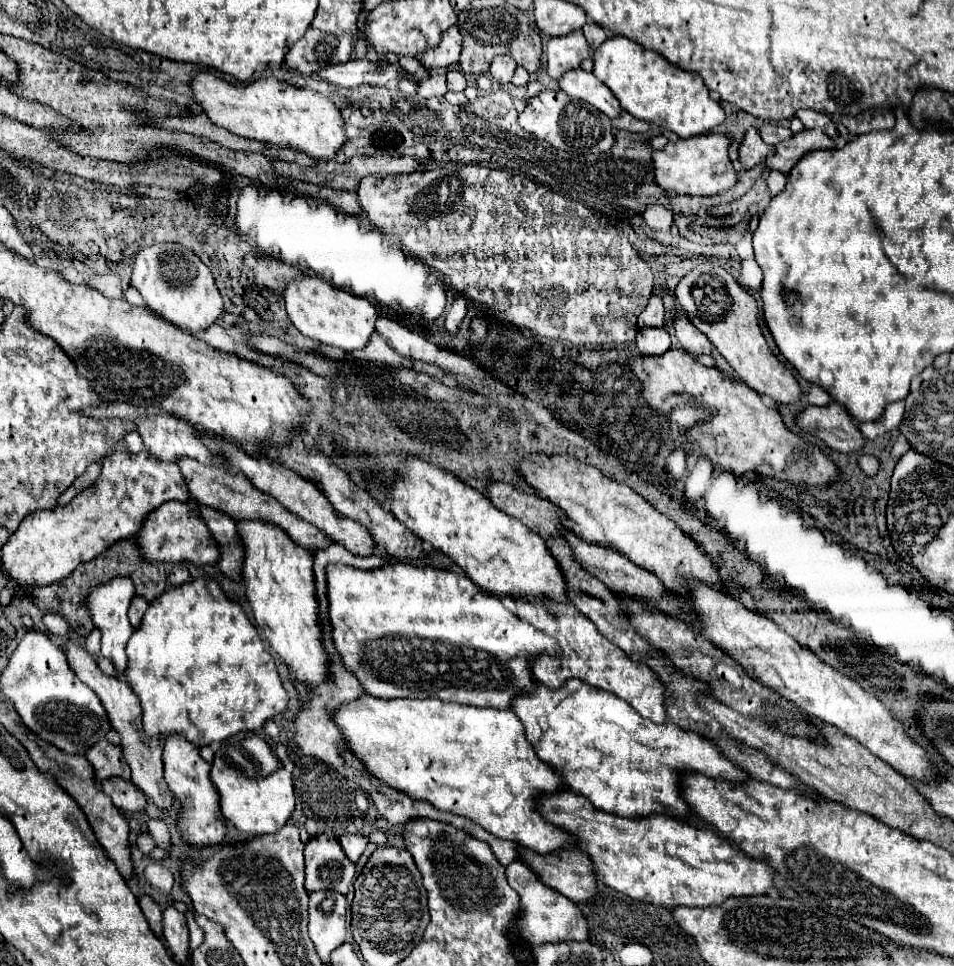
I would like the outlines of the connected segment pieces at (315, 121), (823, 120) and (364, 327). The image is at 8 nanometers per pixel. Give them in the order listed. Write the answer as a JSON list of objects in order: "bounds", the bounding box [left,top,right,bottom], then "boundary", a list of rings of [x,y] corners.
[{"bounds":[189,73,347,161],"boundary":[[[197,73],[189,85],[203,113],[215,125],[233,135],[261,143],[265,141],[277,147],[289,147],[321,161],[331,159],[347,141],[343,117],[331,99],[309,89],[297,89],[277,77],[257,79],[249,85],[231,85],[213,73]]]},{"bounds":[797,109,831,129],"boundary":[[[801,109],[801,113],[797,113],[797,119],[801,119],[801,123],[805,127],[821,127],[821,129],[831,123],[831,119],[827,115],[815,113],[815,111],[805,111],[805,109]]]},{"bounds":[283,275,379,353],"boundary":[[[303,275],[289,281],[283,291],[283,299],[285,299],[287,315],[291,323],[299,329],[299,333],[319,343],[339,347],[351,353],[363,349],[369,337],[375,333],[375,319],[379,317],[377,309],[365,297],[357,297],[351,295],[349,291],[337,289],[321,277]]]}]

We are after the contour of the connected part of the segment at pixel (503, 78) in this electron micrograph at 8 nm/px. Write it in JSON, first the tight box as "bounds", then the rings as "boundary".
{"bounds":[489,55,517,85],"boundary":[[[499,55],[497,59],[493,59],[489,73],[491,73],[493,81],[505,85],[505,83],[511,81],[515,67],[517,67],[517,63],[513,61],[513,57],[509,57],[509,55]]]}

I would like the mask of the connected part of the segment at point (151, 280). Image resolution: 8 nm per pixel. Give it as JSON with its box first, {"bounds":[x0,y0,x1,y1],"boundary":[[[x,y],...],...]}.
{"bounds":[131,243,223,331],"boundary":[[[161,243],[141,249],[135,257],[131,287],[141,293],[155,313],[187,331],[205,331],[223,313],[223,299],[209,267],[201,263],[191,249],[177,243]]]}

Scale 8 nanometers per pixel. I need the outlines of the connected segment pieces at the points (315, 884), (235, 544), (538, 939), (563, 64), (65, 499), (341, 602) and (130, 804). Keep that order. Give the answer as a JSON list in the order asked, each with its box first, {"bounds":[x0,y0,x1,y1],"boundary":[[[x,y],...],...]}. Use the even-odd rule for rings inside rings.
[{"bounds":[305,835,355,895],"boundary":[[[317,835],[305,845],[305,889],[339,891],[347,895],[355,865],[347,859],[337,839]]]},{"bounds":[199,505,243,581],"boundary":[[[199,505],[199,517],[207,525],[211,537],[217,541],[221,557],[217,561],[219,569],[233,581],[241,581],[241,567],[243,567],[243,545],[237,537],[235,521],[211,507]]]},{"bounds":[505,859,589,947],"boundary":[[[515,859],[511,865],[507,865],[505,875],[507,875],[507,883],[519,893],[519,899],[521,899],[521,915],[517,919],[517,927],[519,927],[519,937],[525,939],[529,947],[535,947],[541,943],[589,939],[587,921],[583,919],[575,903],[565,899],[565,895],[553,891],[551,887],[543,887],[543,883],[537,879],[537,875],[533,875],[533,871],[529,871],[529,867],[525,867],[525,863]]]},{"bounds":[547,31,591,79],"boundary":[[[573,31],[565,37],[551,37],[547,41],[547,73],[553,79],[559,79],[565,71],[579,67],[589,55],[591,49],[583,31]]]},{"bounds":[59,463,101,507],"boundary":[[[93,463],[71,487],[69,487],[69,491],[65,491],[65,495],[61,495],[61,499],[59,499],[59,505],[63,507],[63,505],[67,505],[67,503],[71,503],[73,501],[73,497],[77,497],[83,489],[87,489],[89,485],[93,485],[95,483],[95,479],[99,477],[99,471],[101,471],[101,465],[97,465],[97,463]]]},{"bounds":[325,561,547,709],"boundary":[[[401,561],[387,563],[383,567],[375,569],[355,569],[341,563],[331,563],[325,567],[327,573],[327,601],[329,601],[329,621],[333,625],[333,643],[335,651],[341,657],[343,665],[359,679],[365,693],[379,697],[379,699],[397,699],[397,697],[415,697],[415,699],[441,699],[441,701],[453,701],[463,705],[475,705],[475,707],[493,707],[493,709],[509,709],[511,699],[521,691],[531,691],[533,683],[533,671],[531,671],[531,655],[537,655],[547,649],[547,637],[539,635],[539,631],[533,631],[533,627],[527,621],[521,621],[509,607],[505,607],[495,595],[489,595],[479,585],[475,585],[467,575],[449,573],[437,567],[417,567],[417,565],[405,565]]]},{"bounds":[101,777,147,813],"boundary":[[[109,777],[101,783],[101,787],[113,799],[113,805],[127,813],[143,811],[147,805],[147,797],[137,787],[123,781],[121,777]]]}]

